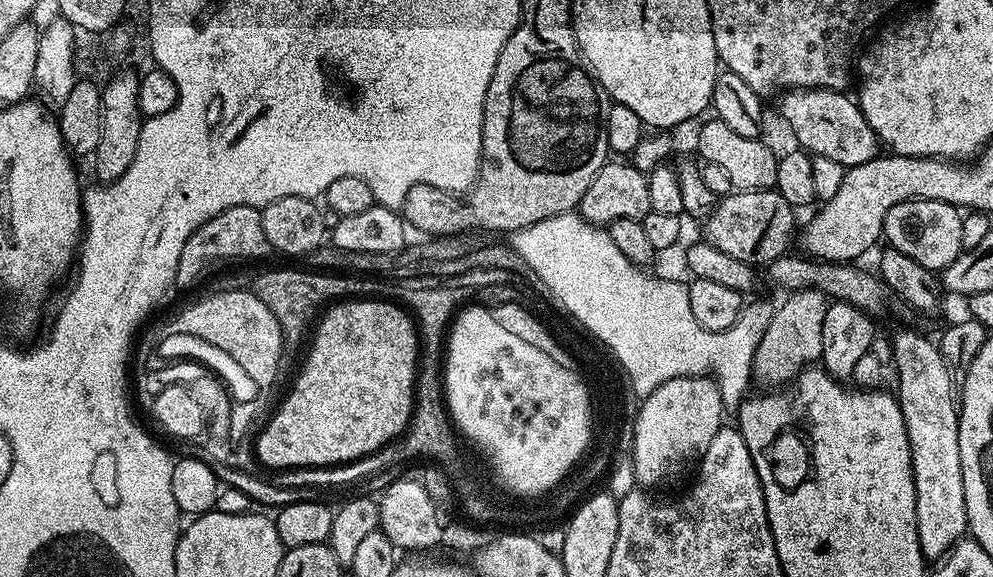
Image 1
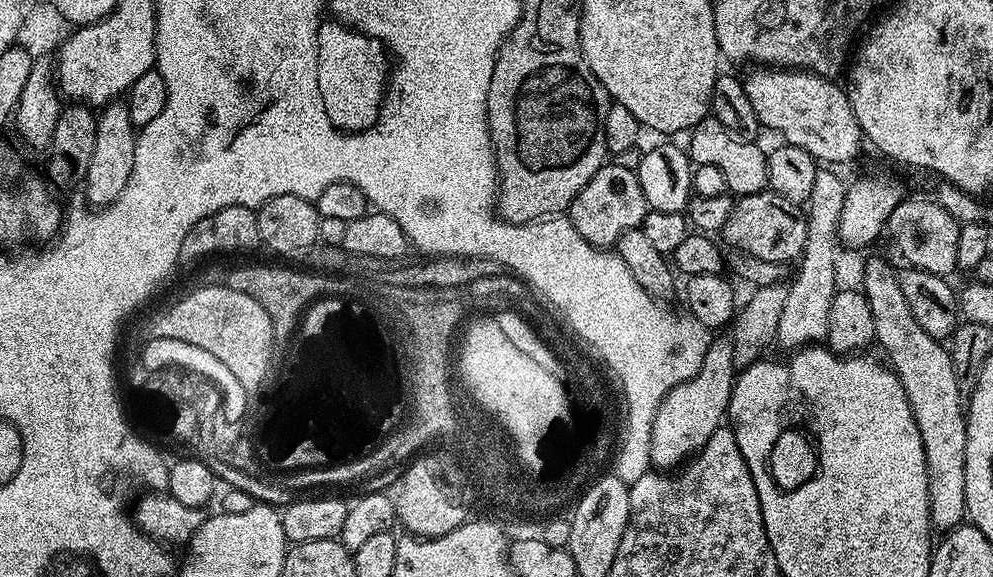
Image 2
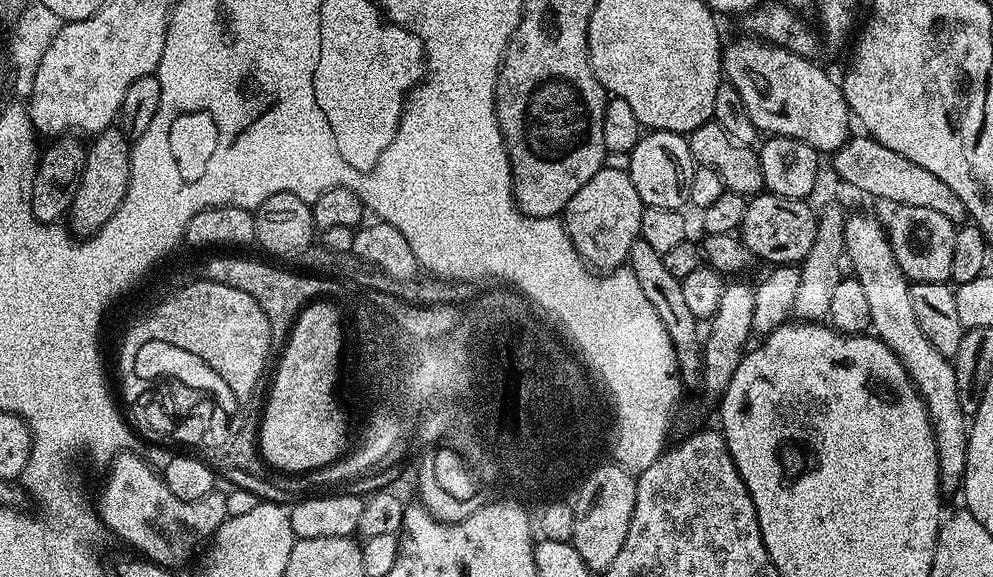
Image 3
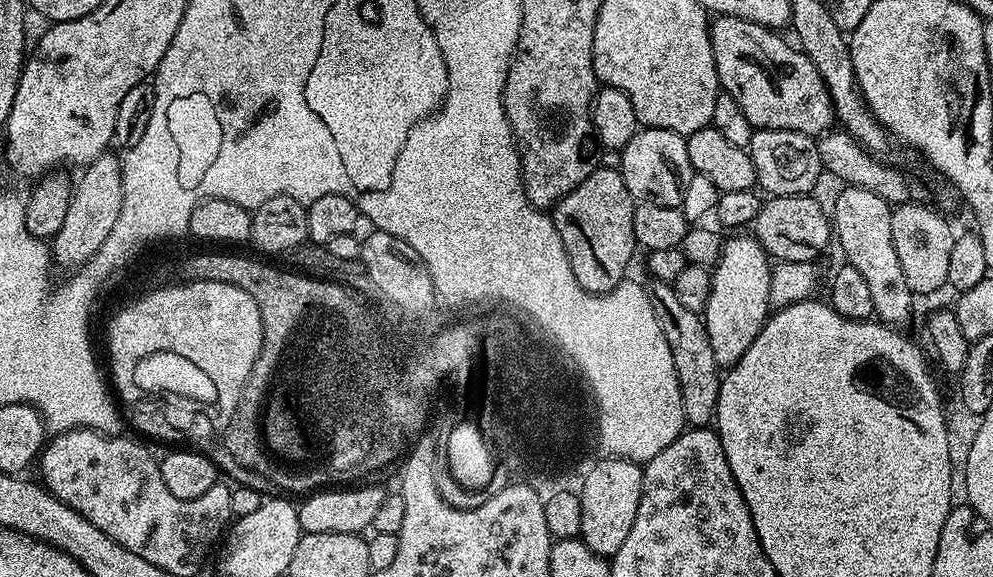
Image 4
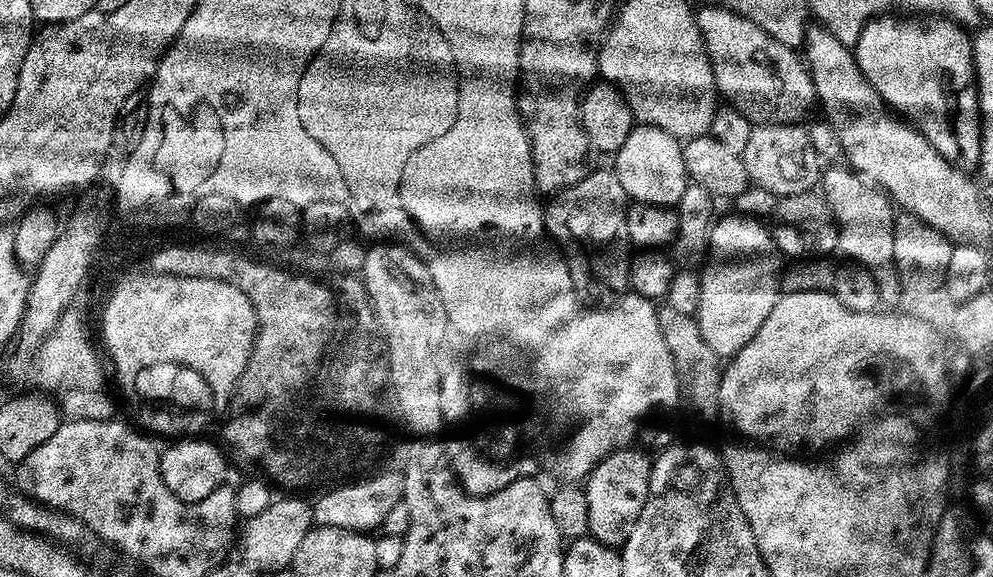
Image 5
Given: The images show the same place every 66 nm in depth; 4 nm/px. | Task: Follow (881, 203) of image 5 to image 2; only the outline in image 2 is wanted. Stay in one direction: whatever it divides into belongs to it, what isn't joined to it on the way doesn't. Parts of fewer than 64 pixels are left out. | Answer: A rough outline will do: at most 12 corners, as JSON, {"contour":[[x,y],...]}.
{"contour":[[864,264],[875,343],[922,434],[936,530],[965,523],[966,404],[897,269]]}

